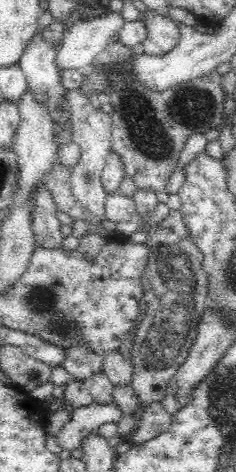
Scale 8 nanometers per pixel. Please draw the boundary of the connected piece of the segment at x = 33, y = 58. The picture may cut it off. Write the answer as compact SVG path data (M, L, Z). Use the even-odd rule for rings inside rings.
M39 28L27 44L20 56L19 65L26 75L28 88L34 93L34 99L46 106L53 125L60 127L65 124L67 116L59 110L61 99L65 94L59 71L56 69L54 48L48 44Z

